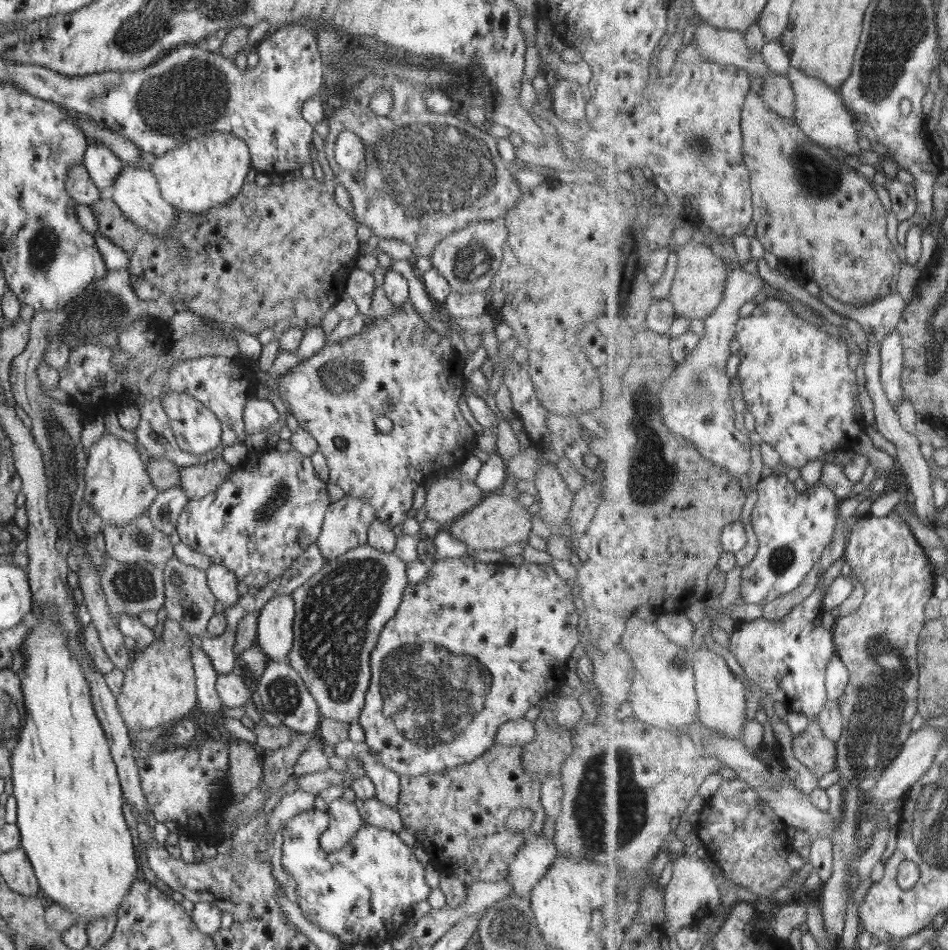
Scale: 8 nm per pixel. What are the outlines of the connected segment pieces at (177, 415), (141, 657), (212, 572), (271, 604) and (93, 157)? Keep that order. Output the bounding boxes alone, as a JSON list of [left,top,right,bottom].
[[162,394,222,455],[116,618,198,735],[206,562,241,608],[256,594,294,662],[83,142,124,197]]

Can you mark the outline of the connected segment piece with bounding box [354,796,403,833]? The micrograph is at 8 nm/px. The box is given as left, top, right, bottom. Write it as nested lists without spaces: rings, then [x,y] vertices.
[[[375,796],[364,800],[356,798],[354,803],[360,817],[367,824],[394,830],[396,833],[403,829],[397,810],[380,802]]]

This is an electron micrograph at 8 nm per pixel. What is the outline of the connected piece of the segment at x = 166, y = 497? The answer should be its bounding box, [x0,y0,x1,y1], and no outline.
[149,486,189,536]

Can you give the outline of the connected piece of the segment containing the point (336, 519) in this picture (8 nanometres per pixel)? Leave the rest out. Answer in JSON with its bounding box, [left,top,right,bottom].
[316,495,377,561]

